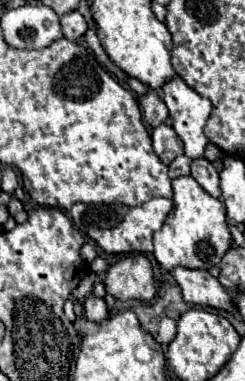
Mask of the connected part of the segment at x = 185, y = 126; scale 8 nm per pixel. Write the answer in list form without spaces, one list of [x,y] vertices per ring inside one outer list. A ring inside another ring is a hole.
[[[178,76],[166,82],[162,92],[174,120],[174,130],[184,142],[184,154],[190,158],[200,158],[208,144],[208,138],[204,136],[204,124],[210,116],[210,100],[196,94]]]

